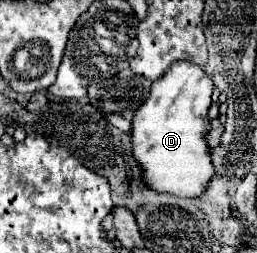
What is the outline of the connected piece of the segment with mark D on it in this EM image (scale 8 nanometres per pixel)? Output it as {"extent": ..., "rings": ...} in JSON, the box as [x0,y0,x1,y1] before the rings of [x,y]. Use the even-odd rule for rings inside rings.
{"extent":[131,63,215,197],"rings":[[[173,63],[169,71],[151,85],[151,93],[135,111],[131,125],[131,153],[143,171],[147,189],[175,197],[203,197],[215,171],[205,139],[211,131],[207,115],[211,91],[211,77],[195,63]]]}

